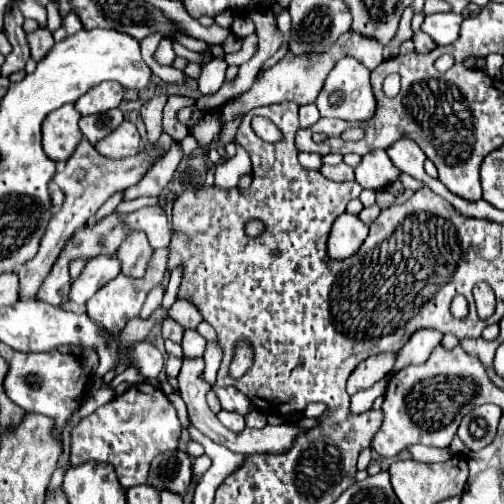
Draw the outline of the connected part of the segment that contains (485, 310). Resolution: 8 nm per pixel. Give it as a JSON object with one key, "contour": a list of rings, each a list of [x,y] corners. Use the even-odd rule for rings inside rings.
{"contour":[[[477,284],[473,288],[473,296],[475,296],[475,302],[477,302],[477,312],[481,318],[487,318],[491,316],[491,306],[495,306],[495,296],[493,292],[489,290],[487,284]]]}

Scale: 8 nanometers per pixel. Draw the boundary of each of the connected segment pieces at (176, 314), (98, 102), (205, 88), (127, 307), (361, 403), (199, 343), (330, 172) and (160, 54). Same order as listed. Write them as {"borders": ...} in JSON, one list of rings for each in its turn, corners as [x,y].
{"borders":[[[[177,300],[171,306],[169,316],[173,320],[177,320],[183,328],[197,328],[197,324],[203,320],[203,316],[195,310],[195,304],[193,302],[187,302],[187,300]]],[[[101,82],[99,86],[83,94],[75,102],[75,108],[81,112],[81,116],[99,114],[117,108],[121,98],[123,98],[123,86],[119,86],[119,82]]],[[[213,58],[211,62],[207,62],[201,68],[201,76],[199,76],[199,90],[201,94],[211,94],[217,92],[225,80],[225,72],[227,72],[227,62],[225,58]]],[[[169,248],[155,250],[143,278],[137,280],[137,278],[129,278],[129,276],[119,274],[115,280],[107,282],[107,284],[91,298],[91,302],[87,302],[87,314],[89,314],[93,320],[97,320],[97,322],[101,322],[103,326],[107,326],[109,330],[113,330],[113,332],[123,330],[125,324],[127,324],[131,318],[137,318],[137,316],[139,316],[141,306],[143,306],[143,302],[145,302],[145,298],[147,298],[147,292],[149,292],[153,286],[159,286],[159,284],[161,284],[163,276],[167,274],[167,258],[169,258]]],[[[381,380],[381,382],[377,382],[377,386],[373,386],[373,388],[365,390],[365,392],[353,394],[351,396],[351,412],[359,414],[359,412],[369,410],[373,406],[375,398],[381,396],[381,394],[385,394],[385,388],[387,388],[387,380]]],[[[185,330],[181,346],[185,358],[199,358],[205,352],[205,338],[197,330]]],[[[345,162],[337,164],[337,166],[321,166],[319,172],[329,178],[329,180],[335,180],[335,182],[343,182],[343,180],[355,180],[355,174],[353,174],[353,168],[349,168]]],[[[167,38],[161,40],[161,44],[159,44],[157,50],[155,50],[155,60],[157,60],[159,64],[171,64],[171,62],[175,60],[175,52],[173,52],[171,40],[167,40]]]]}

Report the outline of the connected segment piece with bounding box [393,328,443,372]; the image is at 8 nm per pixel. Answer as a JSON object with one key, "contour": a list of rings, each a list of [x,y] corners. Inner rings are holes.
{"contour":[[[429,328],[417,330],[407,340],[407,344],[399,350],[393,372],[401,370],[405,366],[411,366],[411,364],[423,364],[425,358],[431,356],[431,350],[435,350],[435,346],[441,344],[441,338],[443,338],[443,334],[439,334],[437,330],[429,330]]]}

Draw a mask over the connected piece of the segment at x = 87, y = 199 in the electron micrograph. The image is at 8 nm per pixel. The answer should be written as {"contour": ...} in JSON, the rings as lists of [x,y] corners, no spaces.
{"contour":[[[81,140],[79,146],[75,148],[75,152],[71,154],[71,158],[67,160],[67,168],[63,170],[63,174],[55,174],[55,184],[65,192],[65,202],[61,212],[57,212],[49,226],[47,232],[41,240],[39,252],[33,260],[29,260],[25,266],[21,266],[19,274],[19,300],[33,300],[39,292],[39,286],[43,284],[43,280],[47,278],[47,274],[51,272],[51,266],[55,264],[59,252],[63,250],[65,242],[71,238],[71,234],[75,234],[75,230],[83,228],[99,210],[99,206],[115,192],[119,190],[127,190],[129,186],[137,184],[145,172],[157,162],[159,158],[159,150],[151,152],[151,154],[143,154],[139,152],[137,156],[131,158],[123,158],[123,160],[111,160],[111,158],[103,158],[89,140]]]}

